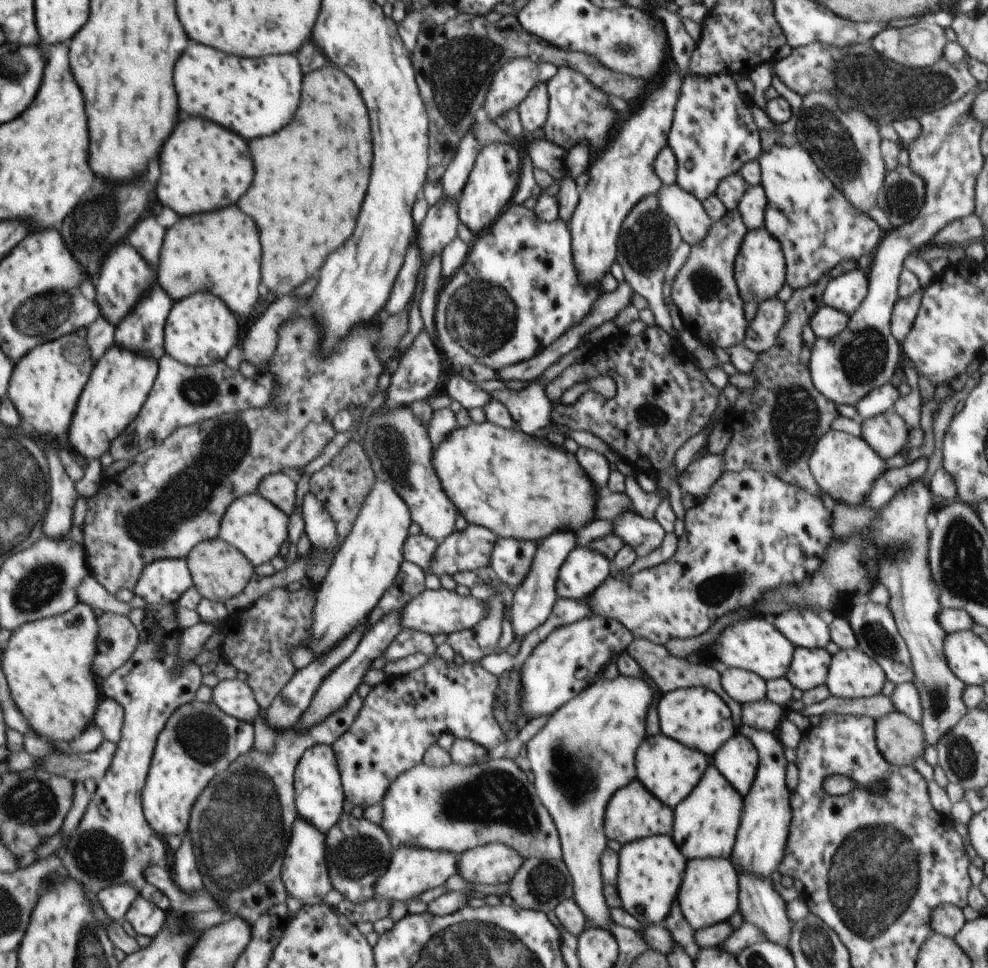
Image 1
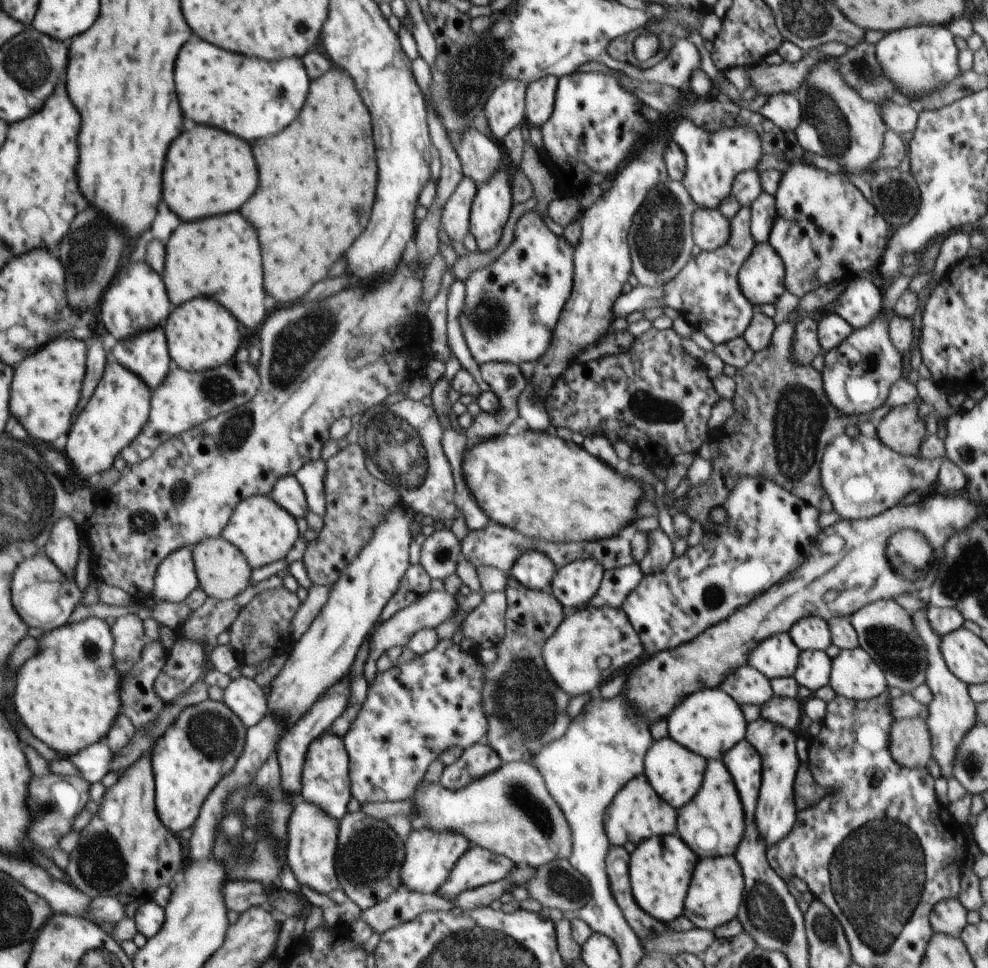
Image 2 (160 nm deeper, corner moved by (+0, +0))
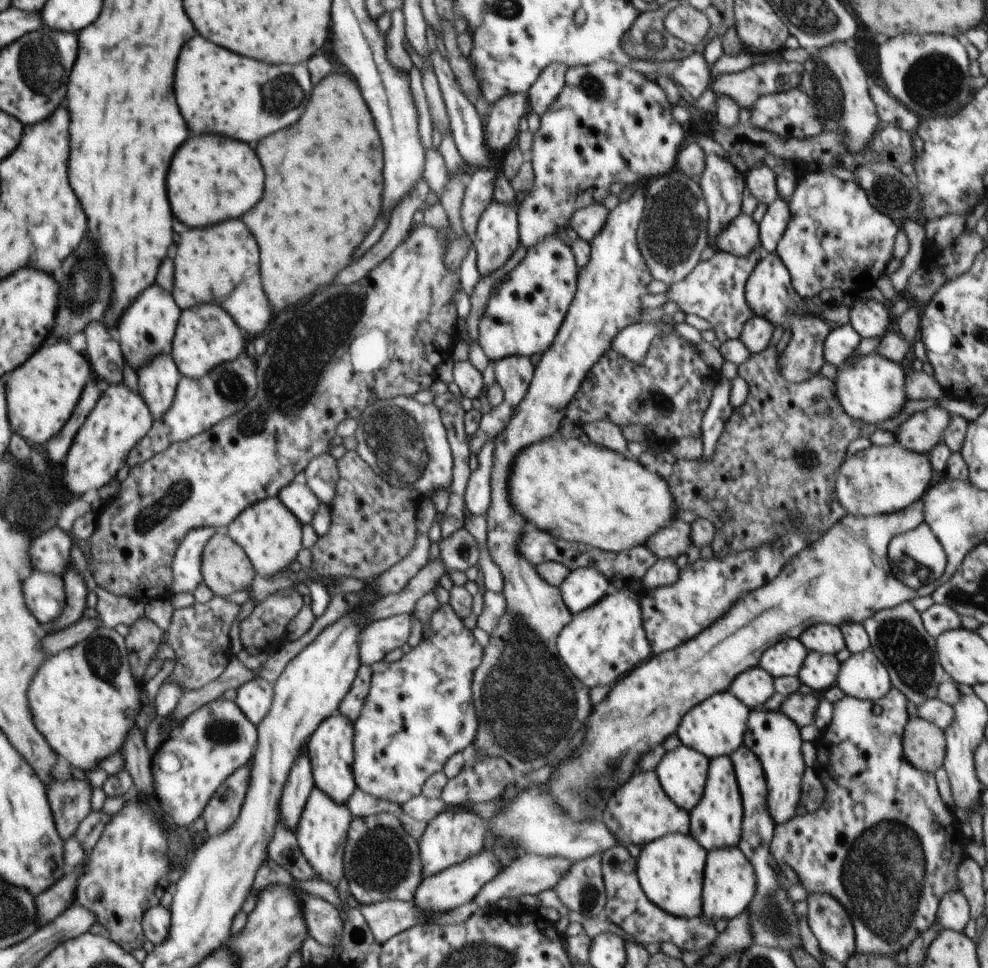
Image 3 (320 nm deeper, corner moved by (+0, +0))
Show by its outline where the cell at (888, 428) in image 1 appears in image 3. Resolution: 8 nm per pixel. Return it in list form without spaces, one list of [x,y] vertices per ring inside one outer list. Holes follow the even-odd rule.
[[[936,406],[917,412],[905,420],[898,430],[893,431],[896,444],[908,450],[928,455],[941,441],[943,432],[951,423],[948,410]]]

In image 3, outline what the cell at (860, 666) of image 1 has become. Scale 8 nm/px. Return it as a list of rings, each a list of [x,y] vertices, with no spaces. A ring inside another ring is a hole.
[[[871,650],[851,653],[841,662],[836,686],[865,701],[882,698],[893,687],[888,670]]]

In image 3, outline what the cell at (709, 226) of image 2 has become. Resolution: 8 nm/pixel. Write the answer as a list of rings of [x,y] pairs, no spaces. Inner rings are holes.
[[[738,215],[718,236],[714,246],[716,251],[724,251],[732,256],[747,257],[756,248],[761,249],[759,224],[753,216]]]

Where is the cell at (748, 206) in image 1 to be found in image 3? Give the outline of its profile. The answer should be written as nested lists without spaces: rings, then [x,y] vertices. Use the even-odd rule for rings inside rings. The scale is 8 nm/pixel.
[[[778,198],[765,208],[764,218],[758,223],[761,250],[768,254],[776,253],[791,219],[790,207],[785,200]]]

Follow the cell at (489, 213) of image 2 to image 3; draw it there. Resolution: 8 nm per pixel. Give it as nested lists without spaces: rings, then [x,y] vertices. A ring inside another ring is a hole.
[[[493,200],[481,214],[472,241],[479,273],[482,277],[492,274],[508,262],[520,244],[517,210]]]

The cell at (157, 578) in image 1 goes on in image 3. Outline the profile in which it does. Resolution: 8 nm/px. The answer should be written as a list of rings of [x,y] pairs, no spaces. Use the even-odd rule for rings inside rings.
[[[204,527],[192,530],[178,548],[173,562],[173,594],[192,592],[202,581],[201,564],[204,547],[218,529]]]

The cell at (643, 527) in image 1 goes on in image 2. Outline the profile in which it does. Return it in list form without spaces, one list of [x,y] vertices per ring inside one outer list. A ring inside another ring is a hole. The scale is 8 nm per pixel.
[[[660,529],[646,533],[648,536],[648,552],[640,560],[639,566],[645,576],[662,572],[674,560],[673,542]]]

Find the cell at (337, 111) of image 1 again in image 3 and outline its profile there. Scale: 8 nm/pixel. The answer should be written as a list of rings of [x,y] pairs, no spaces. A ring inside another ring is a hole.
[[[330,74],[318,86],[314,86],[312,98],[308,100],[308,108],[306,108],[304,116],[300,116],[300,120],[292,128],[280,130],[280,132],[260,140],[260,144],[256,146],[256,152],[258,152],[258,158],[260,158],[264,172],[266,172],[266,188],[264,188],[262,200],[250,212],[246,212],[242,220],[250,228],[250,232],[256,236],[256,242],[260,244],[260,270],[262,270],[264,292],[266,292],[266,296],[274,308],[284,310],[288,306],[298,304],[300,300],[310,298],[318,288],[330,284],[338,276],[338,272],[344,270],[352,262],[354,250],[362,244],[362,240],[372,230],[374,220],[378,218],[380,208],[382,208],[382,144],[380,144],[380,136],[376,132],[372,114],[364,102],[356,82],[346,74]]]

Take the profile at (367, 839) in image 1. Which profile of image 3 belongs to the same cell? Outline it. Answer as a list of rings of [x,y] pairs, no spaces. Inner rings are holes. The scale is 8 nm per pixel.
[[[390,813],[354,817],[347,833],[343,873],[350,894],[361,905],[371,905],[386,899],[412,901],[423,879],[423,864],[419,842],[407,833],[401,820]]]

